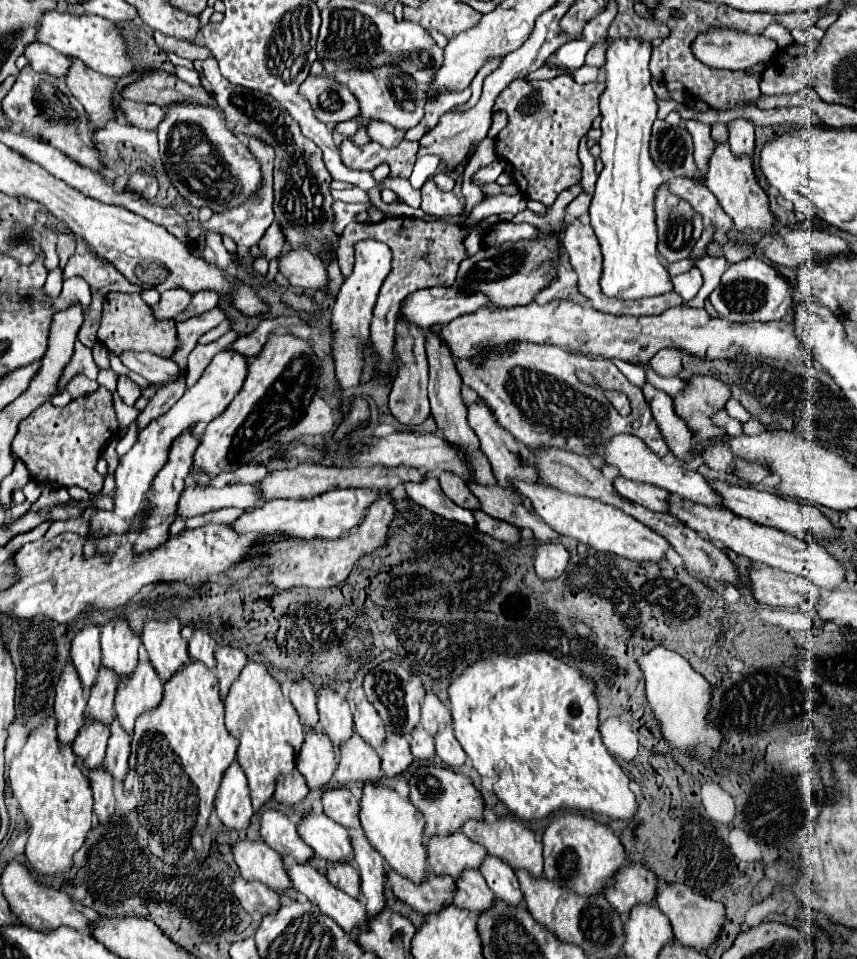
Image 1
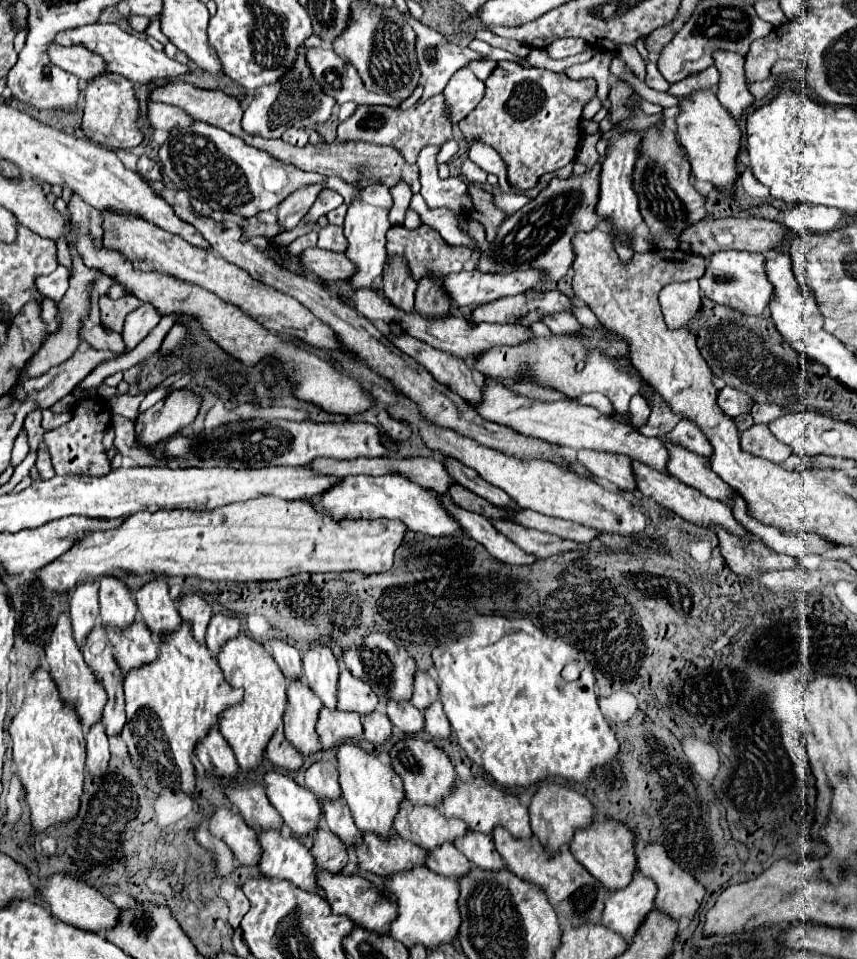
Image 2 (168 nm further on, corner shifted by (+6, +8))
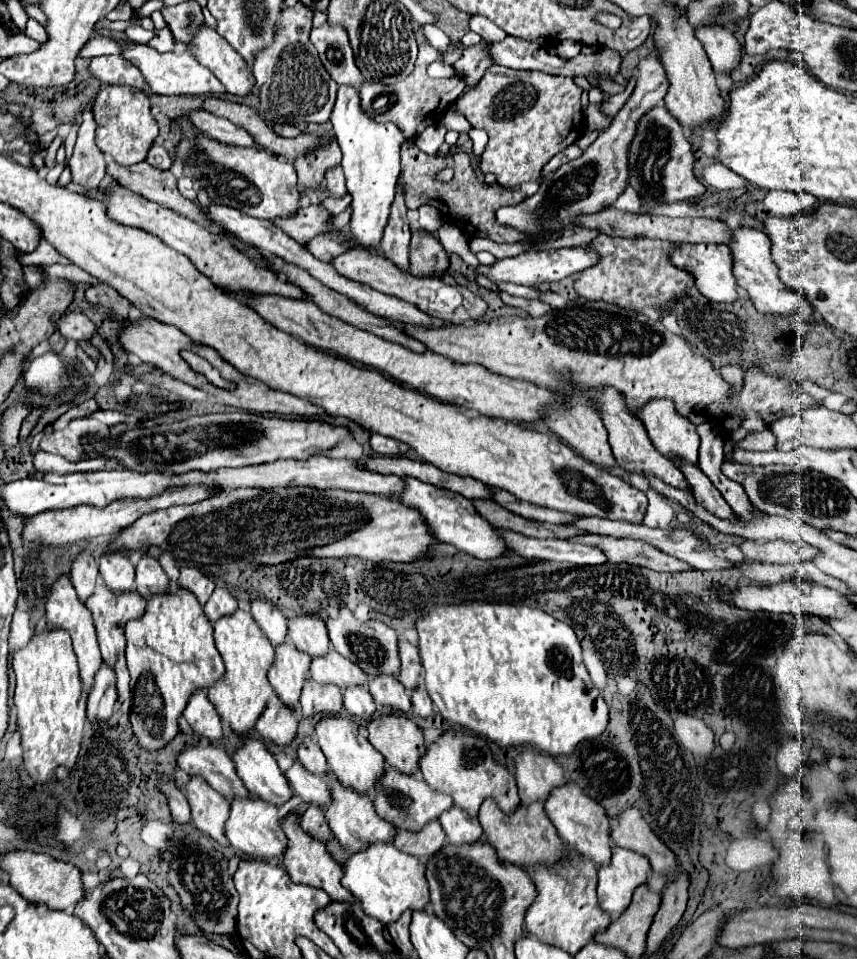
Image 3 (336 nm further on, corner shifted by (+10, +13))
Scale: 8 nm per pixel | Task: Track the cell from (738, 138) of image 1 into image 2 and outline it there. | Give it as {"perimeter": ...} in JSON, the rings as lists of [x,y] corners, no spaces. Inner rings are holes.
{"perimeter":[[[716,51],[714,65],[720,71],[716,97],[722,107],[738,121],[742,113],[754,103],[754,97],[750,95],[744,79],[744,57],[728,51]]]}

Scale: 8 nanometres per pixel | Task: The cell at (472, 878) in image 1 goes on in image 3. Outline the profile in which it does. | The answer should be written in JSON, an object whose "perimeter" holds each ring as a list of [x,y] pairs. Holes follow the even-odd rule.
{"perimeter":[[[430,820],[428,824],[424,824],[424,828],[410,832],[410,830],[396,830],[396,838],[394,844],[412,856],[418,858],[428,858],[432,856],[436,850],[440,850],[440,846],[444,846],[444,830],[440,826],[438,820]]]}

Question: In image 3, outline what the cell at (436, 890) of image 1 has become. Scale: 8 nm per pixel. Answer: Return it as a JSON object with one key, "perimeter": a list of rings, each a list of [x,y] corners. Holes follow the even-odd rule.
{"perimeter":[[[326,772],[324,776],[328,788],[330,788],[330,796],[332,796],[332,802],[330,806],[324,810],[326,814],[326,822],[330,826],[330,830],[336,834],[336,838],[340,840],[342,848],[348,852],[348,850],[362,850],[364,846],[372,844],[372,842],[392,842],[394,836],[396,836],[396,828],[388,822],[384,822],[374,806],[372,806],[372,798],[368,794],[358,794],[356,790],[352,790],[350,786],[344,786],[334,772]]]}

